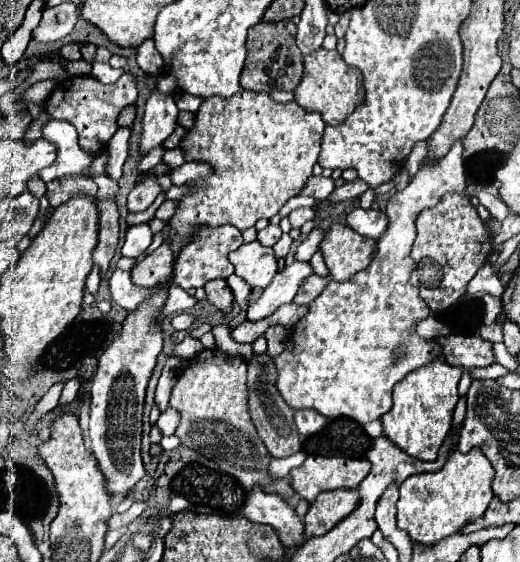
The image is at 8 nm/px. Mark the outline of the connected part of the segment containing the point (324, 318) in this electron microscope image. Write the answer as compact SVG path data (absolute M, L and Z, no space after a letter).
M457 140L457 142L451 146L451 150L449 150L443 158L437 158L437 160L425 158L425 160L421 162L419 172L411 178L409 186L407 186L405 190L397 192L395 196L391 196L391 200L387 202L385 214L387 214L387 218L389 218L389 228L387 228L387 232L377 240L377 252L375 252L375 256L373 256L373 262L369 264L369 268L367 268L365 272L357 272L357 274L355 274L351 280L347 280L347 282L335 282L335 280L329 282L327 288L321 292L321 296L317 296L317 298L313 300L313 304L309 304L309 314L297 322L297 326L293 328L293 332L291 332L291 336L289 336L289 340L287 340L285 352L281 352L281 356L275 358L275 366L277 366L277 372L279 372L279 376L277 376L277 390L281 392L281 396L285 398L285 402L287 402L291 408L295 408L295 410L297 410L297 408L315 408L317 412L321 412L321 414L327 416L327 418L347 416L347 418L351 418L351 420L357 420L357 422L361 422L361 424L367 424L367 422L371 422L371 420L381 418L381 414L385 414L385 412L391 410L391 404L393 404L393 400L391 400L393 386L395 386L403 376L407 376L409 372L413 372L413 370L417 370L417 368L421 368L421 366L433 362L433 360L439 356L439 344L437 344L437 342L433 342L433 340L423 340L423 338L419 338L419 336L415 334L415 322L427 318L427 316L431 314L431 310L429 310L429 306L425 304L425 300L421 300L417 288L413 288L413 286L409 284L409 272L413 270L413 260L409 258L409 250L411 250L413 240L415 240L415 218L417 218L417 214L419 214L421 210L425 210L425 208L433 208L433 206L441 200L443 194L447 194L447 192L463 192L463 190L465 190L465 168L463 168L463 158L461 158L461 154L463 154L463 144L461 144L461 140Z

